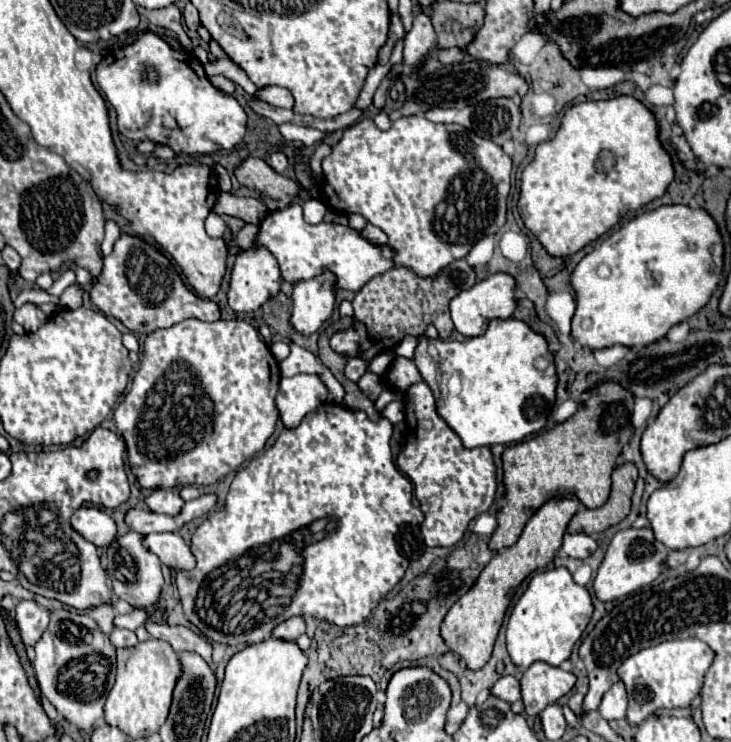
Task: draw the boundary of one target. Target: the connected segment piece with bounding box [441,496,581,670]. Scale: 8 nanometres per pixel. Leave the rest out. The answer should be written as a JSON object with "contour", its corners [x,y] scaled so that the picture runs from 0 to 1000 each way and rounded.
{"contour":[[[765,668],[748,674],[721,704],[713,725],[694,741],[680,744],[655,774],[650,790],[614,819],[603,844],[603,857],[614,868],[614,873],[639,892],[644,903],[658,903],[669,892],[677,860],[683,854],[702,801],[726,771],[746,765],[759,752],[767,739],[776,706],[789,693],[792,682],[795,677],[784,668]]]}

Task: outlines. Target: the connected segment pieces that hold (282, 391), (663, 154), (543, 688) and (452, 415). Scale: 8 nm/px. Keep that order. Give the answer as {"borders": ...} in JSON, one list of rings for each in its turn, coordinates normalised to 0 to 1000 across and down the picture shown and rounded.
{"borders":[[[[404,507],[404,512],[384,518],[376,539],[393,577],[406,574],[420,555],[431,553],[447,539],[447,520],[439,515],[439,509],[431,507],[431,518],[409,518],[412,509],[415,507]]],[[[844,129],[836,135],[798,137],[773,151],[759,186],[735,197],[729,218],[713,235],[713,267],[707,280],[718,305],[754,345],[781,345],[836,310],[860,280],[877,280],[907,264],[921,240],[921,216],[902,189],[896,154],[877,135]]],[[[748,892],[726,895],[713,911],[713,935],[718,946],[718,960],[726,965],[737,962],[746,951],[778,935],[787,919],[789,911],[784,906],[751,898]]],[[[677,429],[669,437],[663,450],[658,450],[653,456],[642,456],[636,461],[601,458],[601,456],[590,458],[584,453],[573,453],[565,485],[568,485],[579,512],[587,518],[587,523],[592,526],[592,531],[598,536],[601,558],[609,563],[609,569],[617,574],[617,580],[625,582],[625,588],[633,593],[636,604],[653,604],[653,601],[713,596],[715,590],[743,580],[751,571],[754,553],[759,550],[759,526],[762,526],[765,509],[759,501],[759,491],[751,491],[751,496],[746,501],[737,501],[729,493],[735,480],[756,482],[746,453],[735,450],[715,431]]]]}

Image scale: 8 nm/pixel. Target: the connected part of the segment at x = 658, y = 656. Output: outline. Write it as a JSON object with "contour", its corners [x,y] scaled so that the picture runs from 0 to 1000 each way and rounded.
{"contour":[[[953,860],[904,865],[860,884],[844,903],[860,935],[858,973],[863,978],[874,978],[882,968],[888,968],[904,954],[943,954],[948,941],[959,933],[962,911],[975,895],[975,887],[975,876],[970,876],[970,871],[964,871],[964,865]]]}

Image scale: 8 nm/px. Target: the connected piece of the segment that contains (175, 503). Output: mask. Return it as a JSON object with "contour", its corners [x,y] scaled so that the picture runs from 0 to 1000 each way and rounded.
{"contour":[[[209,660],[204,668],[201,668],[201,682],[215,690],[215,693],[245,693],[250,687],[250,674],[242,663],[234,663],[234,660]]]}

